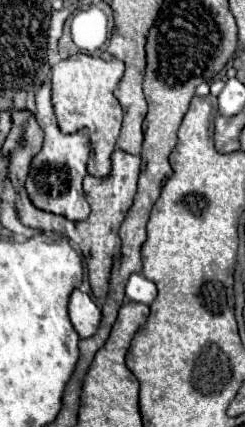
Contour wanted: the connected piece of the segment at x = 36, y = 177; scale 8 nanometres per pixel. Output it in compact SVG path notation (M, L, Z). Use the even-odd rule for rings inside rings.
M43 84L37 94L37 112L35 120L43 128L45 138L43 138L43 148L41 152L31 160L31 168L25 180L25 190L29 194L29 200L33 202L35 208L51 212L51 214L61 214L69 220L85 220L89 216L89 204L83 198L81 182L87 176L85 164L90 155L89 134L87 130L79 130L75 134L63 134L57 126L53 106L51 106L51 86Z

